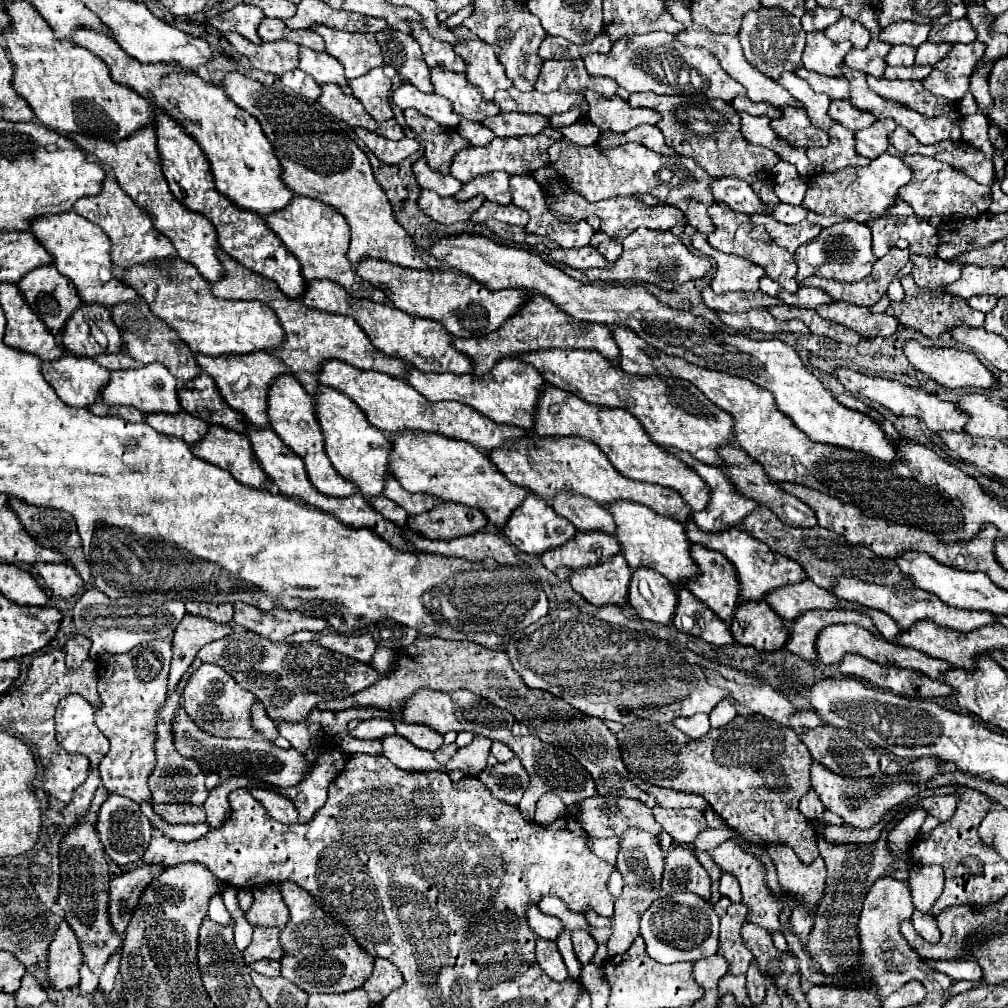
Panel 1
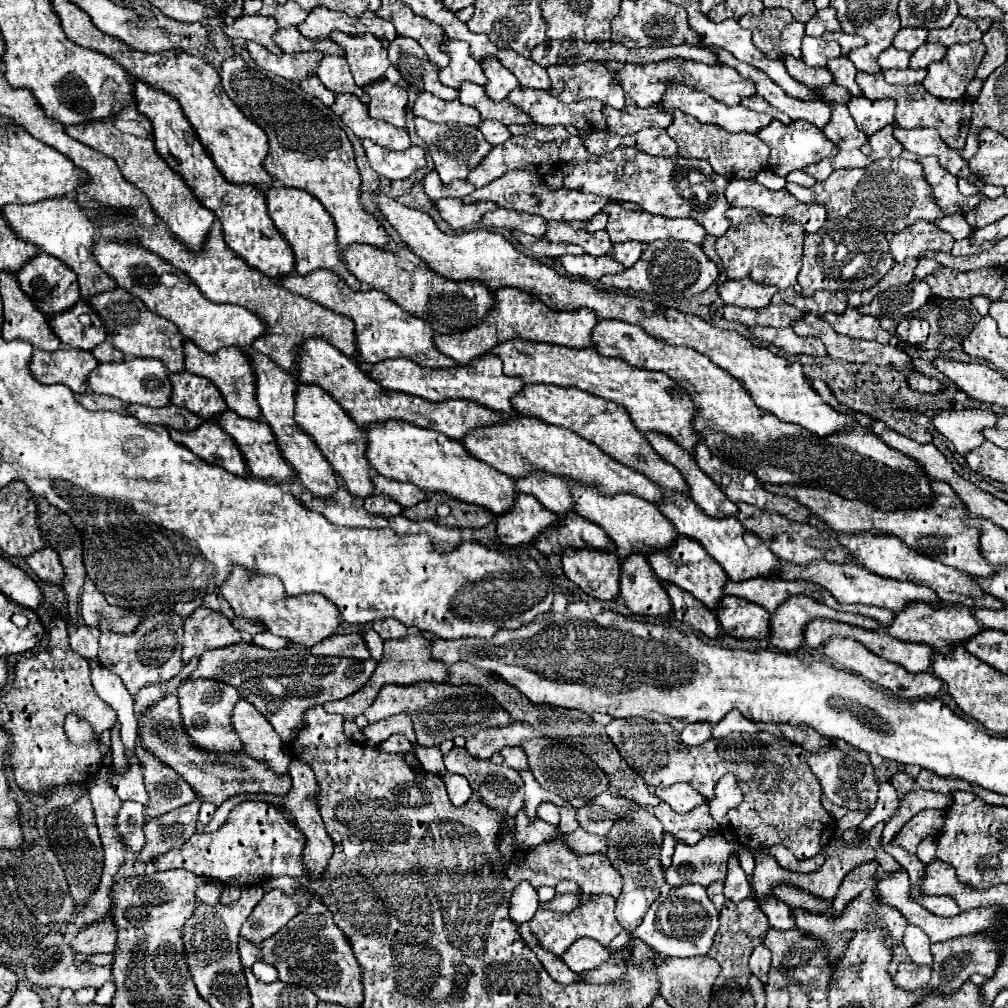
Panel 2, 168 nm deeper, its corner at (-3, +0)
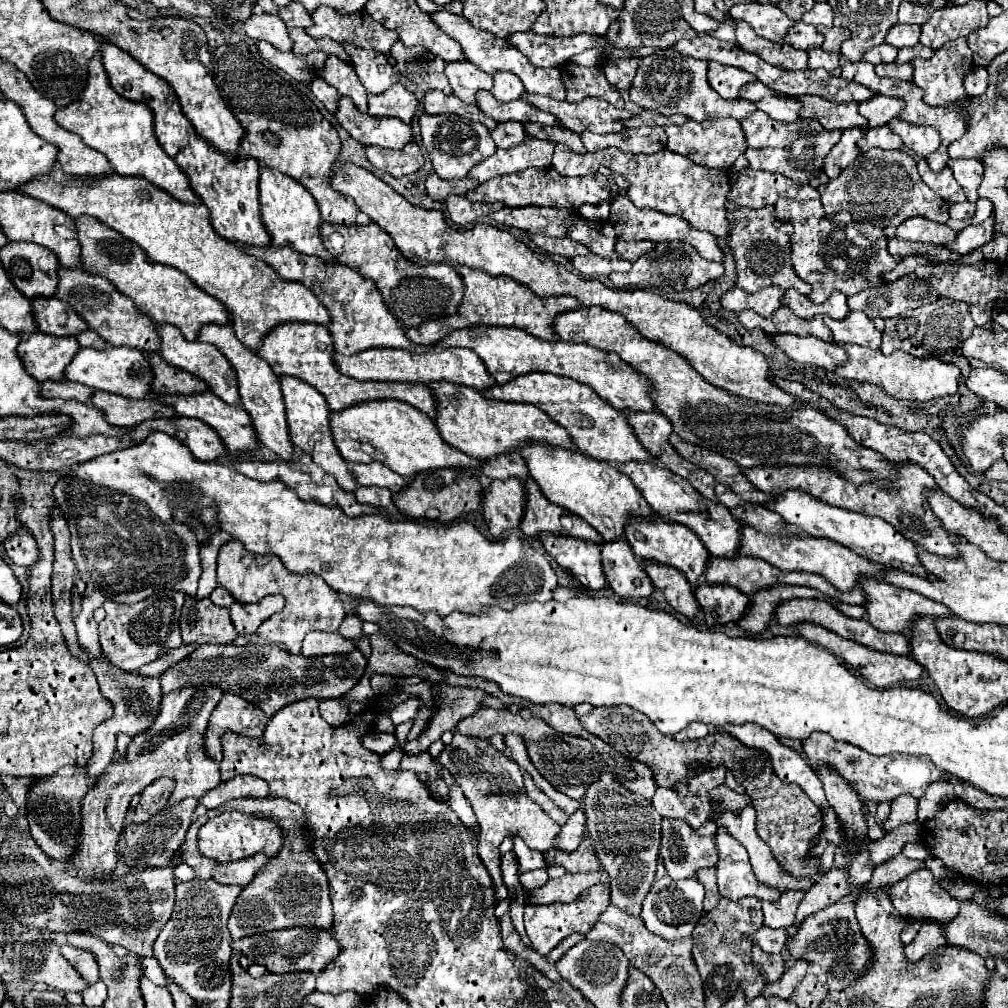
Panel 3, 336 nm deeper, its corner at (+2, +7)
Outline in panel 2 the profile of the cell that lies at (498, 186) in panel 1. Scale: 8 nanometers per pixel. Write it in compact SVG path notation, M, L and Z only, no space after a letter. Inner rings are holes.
M514 169L512 173L506 173L504 177L498 177L496 181L490 181L488 185L476 189L474 193L470 193L468 197L462 199L464 203L476 203L476 201L492 201L498 207L504 209L514 209L514 211L526 211L526 213L536 213L540 217L544 217L546 221L586 221L590 217L594 217L610 199L606 197L598 197L592 193L580 193L580 191L568 191L568 189L560 189L556 193L548 191L542 177L538 173L528 173L528 171L518 171Z

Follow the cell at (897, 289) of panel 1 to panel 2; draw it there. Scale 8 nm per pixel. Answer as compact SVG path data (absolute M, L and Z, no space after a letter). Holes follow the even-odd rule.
M920 259L918 267L916 267L916 279L924 279L924 275L928 275L936 269L942 269L942 265L936 265L936 261L930 261L930 259Z

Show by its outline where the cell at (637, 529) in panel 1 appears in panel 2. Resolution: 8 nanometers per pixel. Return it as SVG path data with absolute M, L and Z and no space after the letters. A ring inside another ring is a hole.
M570 481L570 487L572 487L574 503L576 503L576 513L600 525L608 533L608 537L616 543L616 555L620 555L620 559L626 559L632 553L648 555L656 549L666 549L674 543L676 539L674 525L664 517L664 513L654 503L648 503L628 493L620 493L614 497L602 497L598 489L594 487L590 489L574 481Z

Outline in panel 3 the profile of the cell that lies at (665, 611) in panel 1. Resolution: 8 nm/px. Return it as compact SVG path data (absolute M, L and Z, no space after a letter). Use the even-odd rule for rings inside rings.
M625 538L605 542L601 546L601 564L607 584L623 600L651 596L653 584L643 566L635 560L635 554Z

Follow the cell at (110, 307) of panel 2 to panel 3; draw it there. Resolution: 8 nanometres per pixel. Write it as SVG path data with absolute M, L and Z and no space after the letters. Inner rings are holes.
M59 266L59 286L55 290L55 298L73 306L73 310L79 316L83 316L87 326L95 330L111 346L131 346L131 348L147 350L147 352L159 350L159 334L155 324L145 314L139 314L133 300L119 294L117 288L105 278L87 274L81 268Z

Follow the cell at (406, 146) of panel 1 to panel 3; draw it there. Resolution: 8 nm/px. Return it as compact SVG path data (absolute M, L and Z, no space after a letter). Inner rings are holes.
M409 142L403 150L385 150L379 146L367 146L367 158L373 166L389 172L391 176L415 174L423 166L423 154L415 142Z

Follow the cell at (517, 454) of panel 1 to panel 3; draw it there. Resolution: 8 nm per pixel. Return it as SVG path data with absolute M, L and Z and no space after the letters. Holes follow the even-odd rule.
M431 382L427 386L437 400L435 426L439 434L449 446L465 452L471 458L489 460L503 452L517 450L523 442L545 442L551 446L575 450L575 444L569 438L567 430L547 418L547 414L533 404L489 400L479 390L453 382Z

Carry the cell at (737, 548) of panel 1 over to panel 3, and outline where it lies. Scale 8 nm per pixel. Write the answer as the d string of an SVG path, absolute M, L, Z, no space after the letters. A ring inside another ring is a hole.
M625 462L625 464L619 464L619 472L631 478L635 488L639 488L641 496L649 502L649 506L653 508L657 516L691 528L701 538L701 542L705 544L711 556L735 556L737 554L741 526L723 504L703 498L699 492L695 492L691 482L675 476L673 472L661 466L655 466L653 462Z

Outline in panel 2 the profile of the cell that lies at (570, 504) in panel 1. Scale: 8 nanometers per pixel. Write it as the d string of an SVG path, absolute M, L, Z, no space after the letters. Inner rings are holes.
M534 471L528 477L516 481L516 491L532 493L542 501L544 507L548 507L552 513L560 517L566 517L570 511L574 511L570 483L556 475Z

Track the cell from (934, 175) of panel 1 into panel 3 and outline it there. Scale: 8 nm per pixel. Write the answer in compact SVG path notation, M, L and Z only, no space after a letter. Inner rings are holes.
M921 160L921 162L917 164L917 168L919 168L921 180L923 180L933 192L937 192L943 200L947 200L949 204L965 202L965 200L967 200L963 188L957 184L957 180L955 180L951 168L943 168L941 172L933 172L933 170L929 170L929 166L927 166L925 160Z

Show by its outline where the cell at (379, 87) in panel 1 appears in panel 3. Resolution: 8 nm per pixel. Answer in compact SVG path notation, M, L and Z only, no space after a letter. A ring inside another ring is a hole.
M395 84L387 92L379 96L369 96L369 114L371 116L393 116L403 122L411 122L415 116L415 110L419 106L419 100L415 98L413 92L403 88L401 84Z

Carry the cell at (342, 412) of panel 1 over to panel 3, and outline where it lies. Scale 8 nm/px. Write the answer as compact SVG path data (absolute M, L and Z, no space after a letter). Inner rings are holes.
M279 376L281 382L281 392L283 392L283 400L285 400L285 408L287 408L287 424L289 424L289 436L293 446L301 448L305 454L309 454L313 458L313 462L317 466L321 466L327 474L333 474L337 484L347 490L347 492L355 492L357 482L351 476L349 464L341 458L339 450L333 446L333 438L331 438L331 428L329 428L329 406L325 402L325 398L321 398L321 392L315 390L313 386L309 386L307 382L293 378L293 376Z

